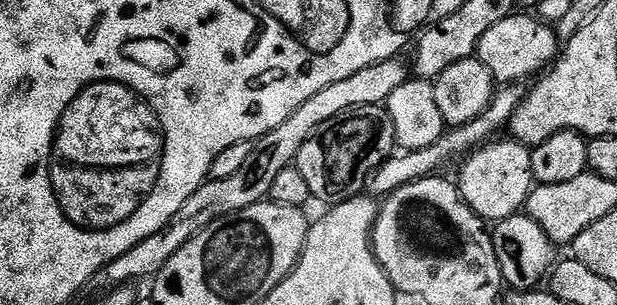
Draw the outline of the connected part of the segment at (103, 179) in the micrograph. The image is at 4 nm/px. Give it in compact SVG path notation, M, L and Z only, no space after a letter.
M138 168L138 170L122 170L122 172L82 172L82 170L50 170L47 178L54 188L53 201L60 211L78 228L100 228L104 226L104 234L112 234L112 230L120 230L124 222L132 222L136 214L140 214L140 206L156 194L156 186L160 186L160 174L164 170L154 168Z

